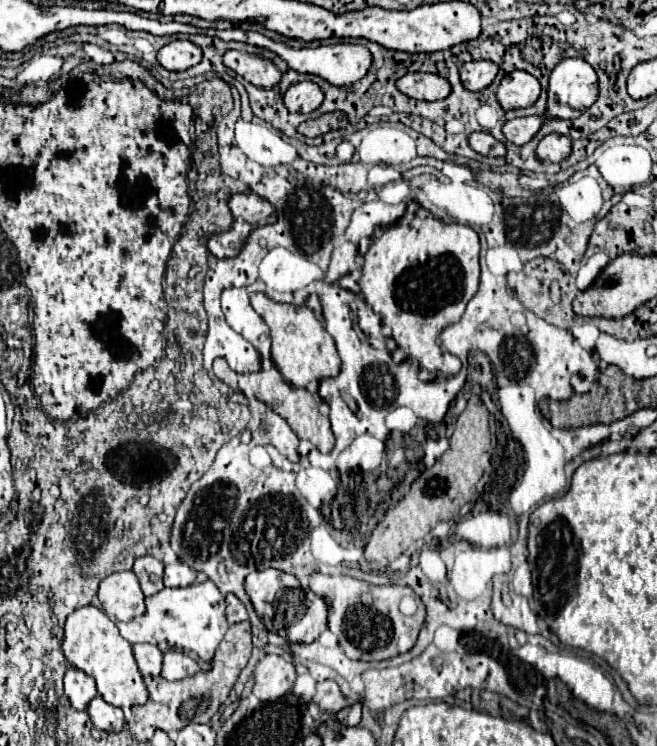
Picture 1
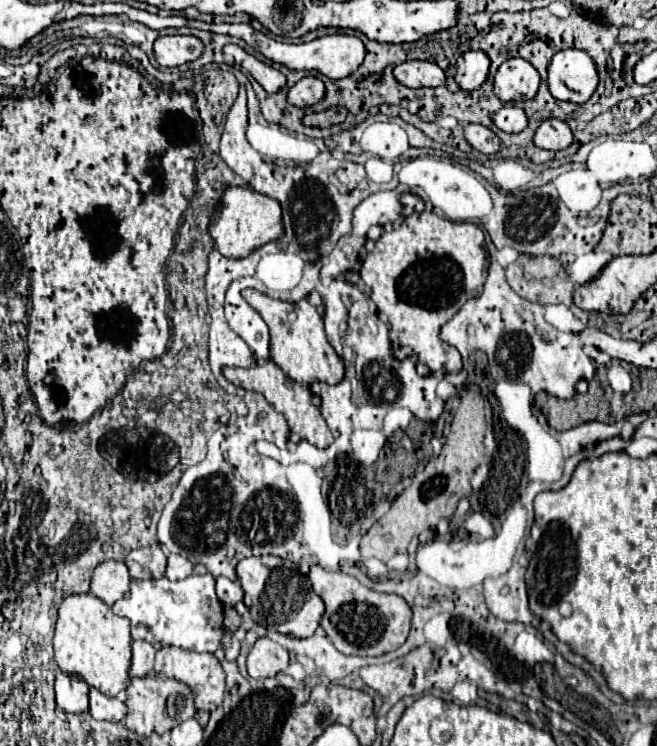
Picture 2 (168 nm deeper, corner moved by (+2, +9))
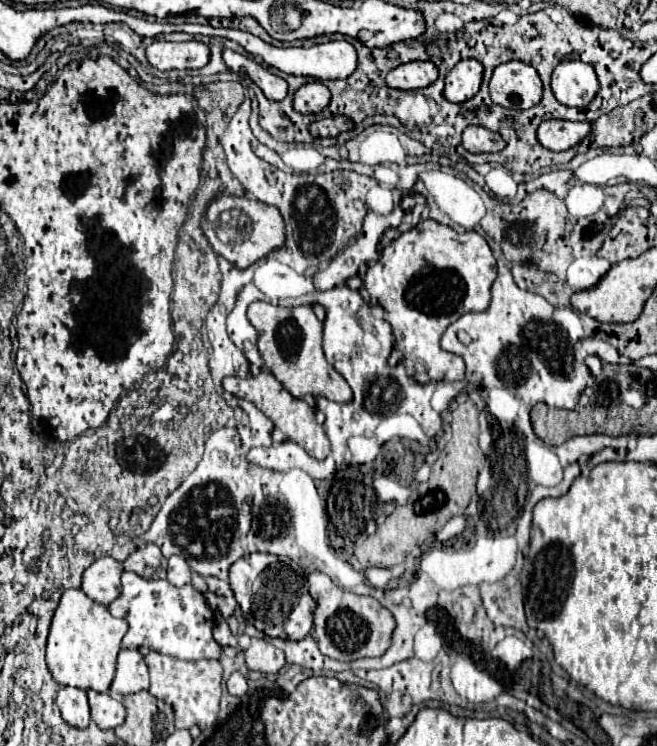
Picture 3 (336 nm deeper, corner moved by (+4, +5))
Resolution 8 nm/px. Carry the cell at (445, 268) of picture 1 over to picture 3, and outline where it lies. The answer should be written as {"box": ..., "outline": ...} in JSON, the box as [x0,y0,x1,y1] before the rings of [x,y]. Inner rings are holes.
{"box":[364,220,496,380],"outline":[[[422,220],[416,228],[412,228],[412,230],[408,230],[408,232],[402,232],[392,244],[388,244],[388,246],[382,250],[380,258],[378,258],[378,260],[368,268],[368,272],[366,272],[364,288],[366,288],[368,294],[370,294],[372,298],[376,298],[378,304],[384,308],[384,320],[390,322],[390,326],[392,326],[392,334],[394,334],[394,340],[396,340],[396,348],[402,350],[402,352],[406,354],[406,358],[414,360],[416,370],[426,370],[426,374],[428,374],[432,380],[462,380],[462,378],[464,378],[464,360],[456,354],[442,350],[442,348],[440,348],[440,336],[444,334],[444,330],[448,328],[448,324],[452,324],[454,320],[458,320],[464,312],[482,312],[482,310],[488,308],[488,304],[490,304],[490,286],[492,286],[494,278],[496,278],[496,260],[494,260],[494,256],[492,256],[492,250],[490,250],[490,246],[488,246],[488,242],[486,242],[478,232],[470,230],[470,232],[458,234],[458,232],[454,232],[452,228],[442,226],[442,224],[434,222],[434,220]]]}

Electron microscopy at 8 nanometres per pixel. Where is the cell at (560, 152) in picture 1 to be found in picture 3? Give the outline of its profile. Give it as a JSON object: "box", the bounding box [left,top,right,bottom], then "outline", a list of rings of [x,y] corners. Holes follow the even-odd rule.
{"box":[538,120,590,152],"outline":[[[544,120],[538,128],[538,142],[554,152],[576,146],[590,132],[590,122],[570,120]]]}

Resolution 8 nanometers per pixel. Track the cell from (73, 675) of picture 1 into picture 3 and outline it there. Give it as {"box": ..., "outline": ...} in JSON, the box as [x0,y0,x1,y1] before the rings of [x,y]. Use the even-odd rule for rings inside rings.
{"box":[56,686,90,728],"outline":[[[64,686],[58,692],[56,704],[60,706],[62,718],[78,728],[86,728],[90,724],[90,710],[88,710],[88,698],[86,692],[80,688],[68,688]]]}

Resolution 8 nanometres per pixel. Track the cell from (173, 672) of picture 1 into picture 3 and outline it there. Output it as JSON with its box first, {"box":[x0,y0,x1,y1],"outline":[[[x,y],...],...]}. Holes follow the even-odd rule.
{"box":[146,652,222,730],"outline":[[[150,652],[146,656],[146,664],[150,670],[150,694],[172,704],[176,714],[176,728],[192,728],[194,724],[198,724],[204,730],[206,726],[216,722],[222,696],[222,666],[218,660],[186,662],[158,652]]]}

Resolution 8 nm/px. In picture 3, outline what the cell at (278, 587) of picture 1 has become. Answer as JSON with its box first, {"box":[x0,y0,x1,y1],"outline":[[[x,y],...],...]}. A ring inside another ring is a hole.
{"box":[230,554,316,640],"outline":[[[246,554],[230,568],[230,586],[244,618],[260,632],[282,640],[302,640],[314,626],[316,602],[308,592],[308,582],[292,560],[274,554]]]}

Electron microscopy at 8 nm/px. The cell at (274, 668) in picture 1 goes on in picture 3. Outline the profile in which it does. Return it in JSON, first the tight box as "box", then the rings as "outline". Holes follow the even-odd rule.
{"box":[244,638,286,674],"outline":[[[252,638],[244,656],[246,656],[248,668],[256,670],[256,672],[262,672],[262,674],[276,674],[286,664],[284,652],[274,648],[264,638]]]}

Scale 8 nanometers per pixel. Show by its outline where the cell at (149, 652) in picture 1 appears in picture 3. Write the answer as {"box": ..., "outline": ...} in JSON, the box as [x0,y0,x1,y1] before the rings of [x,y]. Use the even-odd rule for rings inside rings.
{"box":[112,648,148,694],"outline":[[[124,648],[118,654],[118,668],[112,682],[112,690],[120,694],[148,690],[148,668],[146,668],[144,656],[138,650]]]}

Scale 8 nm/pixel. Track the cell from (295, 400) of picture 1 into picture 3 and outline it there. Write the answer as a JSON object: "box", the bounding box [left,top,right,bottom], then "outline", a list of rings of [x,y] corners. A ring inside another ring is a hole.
{"box":[222,370,330,460],"outline":[[[262,370],[258,376],[246,376],[246,378],[226,376],[222,380],[222,386],[224,386],[226,392],[256,404],[274,422],[274,426],[286,434],[288,440],[302,446],[310,456],[314,456],[318,460],[324,460],[328,456],[330,442],[328,442],[328,436],[326,436],[324,428],[314,418],[314,408],[306,400],[294,398],[288,390],[284,390],[284,386],[274,378],[274,374],[270,370]]]}

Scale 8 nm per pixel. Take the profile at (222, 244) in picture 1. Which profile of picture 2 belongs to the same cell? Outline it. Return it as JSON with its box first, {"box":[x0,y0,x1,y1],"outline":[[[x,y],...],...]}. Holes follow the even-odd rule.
{"box":[210,188,284,258],"outline":[[[226,188],[220,198],[220,206],[214,214],[214,220],[210,222],[210,234],[216,242],[216,248],[224,256],[244,258],[252,254],[256,248],[272,240],[278,240],[284,234],[280,204],[274,198],[254,192],[252,188]]]}

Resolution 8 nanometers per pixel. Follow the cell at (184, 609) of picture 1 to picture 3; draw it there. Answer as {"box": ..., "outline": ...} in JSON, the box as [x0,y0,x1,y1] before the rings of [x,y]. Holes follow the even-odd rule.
{"box":[108,572,222,660],"outline":[[[132,572],[122,574],[122,592],[108,606],[110,614],[128,622],[128,632],[122,640],[124,648],[150,648],[180,660],[218,658],[222,648],[214,642],[212,630],[216,616],[210,610],[202,592],[192,584],[172,586],[168,580],[144,580]]]}

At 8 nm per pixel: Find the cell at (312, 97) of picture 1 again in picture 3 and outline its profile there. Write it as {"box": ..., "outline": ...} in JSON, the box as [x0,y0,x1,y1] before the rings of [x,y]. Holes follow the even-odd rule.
{"box":[294,82,330,114],"outline":[[[308,82],[294,92],[294,110],[300,114],[318,114],[330,102],[328,88],[320,82]]]}

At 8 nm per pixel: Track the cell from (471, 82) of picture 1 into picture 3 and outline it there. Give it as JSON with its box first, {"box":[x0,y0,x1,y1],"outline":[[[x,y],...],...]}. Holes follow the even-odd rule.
{"box":[444,60,482,102],"outline":[[[460,60],[446,76],[444,96],[450,102],[464,102],[480,90],[482,64],[478,60]]]}

